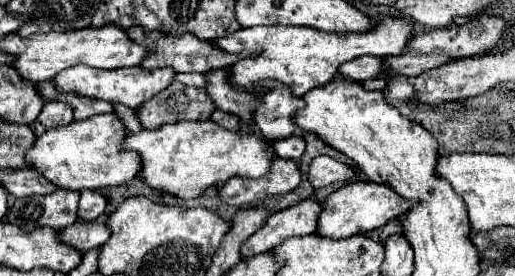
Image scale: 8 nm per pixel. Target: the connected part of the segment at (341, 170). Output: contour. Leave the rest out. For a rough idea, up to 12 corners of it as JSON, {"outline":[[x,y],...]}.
{"outline":[[315,157],[307,179],[319,189],[365,179],[333,157]]}

